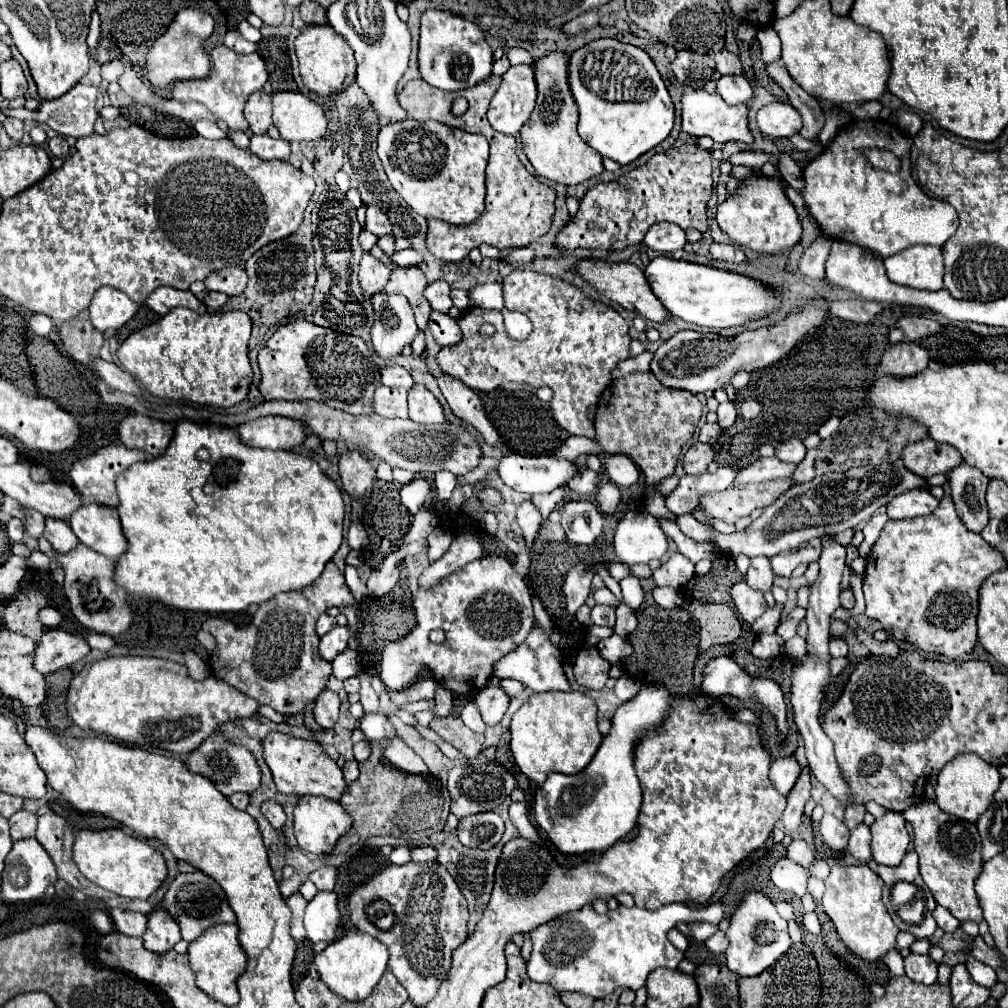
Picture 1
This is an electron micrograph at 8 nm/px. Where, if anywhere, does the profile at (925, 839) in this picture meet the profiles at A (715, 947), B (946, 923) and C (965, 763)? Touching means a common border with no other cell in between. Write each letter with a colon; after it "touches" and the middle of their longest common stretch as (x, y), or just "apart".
A: apart
B: touches (950, 912)
C: touches (951, 814)

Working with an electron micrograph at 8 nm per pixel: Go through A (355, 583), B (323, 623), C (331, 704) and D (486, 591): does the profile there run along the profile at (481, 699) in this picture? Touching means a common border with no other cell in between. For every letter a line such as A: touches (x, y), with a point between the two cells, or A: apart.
A: apart
B: apart
C: apart
D: touches (480, 689)

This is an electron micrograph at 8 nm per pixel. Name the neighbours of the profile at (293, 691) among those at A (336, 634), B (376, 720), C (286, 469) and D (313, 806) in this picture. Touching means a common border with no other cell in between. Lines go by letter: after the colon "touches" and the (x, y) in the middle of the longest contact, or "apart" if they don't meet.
A: touches (319, 652)
B: apart
C: touches (297, 589)
D: apart

